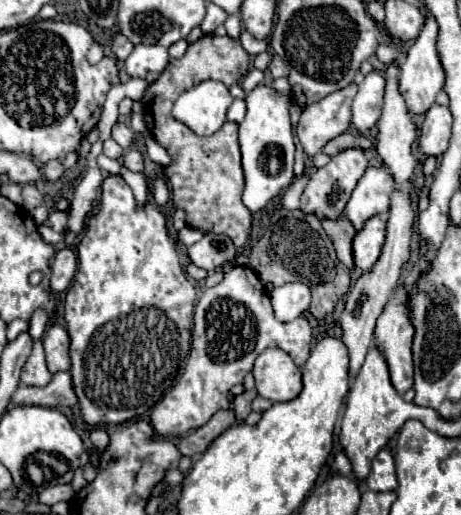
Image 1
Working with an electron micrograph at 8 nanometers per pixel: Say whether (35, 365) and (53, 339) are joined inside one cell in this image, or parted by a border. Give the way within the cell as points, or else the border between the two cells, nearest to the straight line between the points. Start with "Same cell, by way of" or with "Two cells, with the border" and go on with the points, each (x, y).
Two cells, with the border (40, 340), (40, 342), (43, 344), (47, 367), (49, 368), (49, 371), (53, 374)

